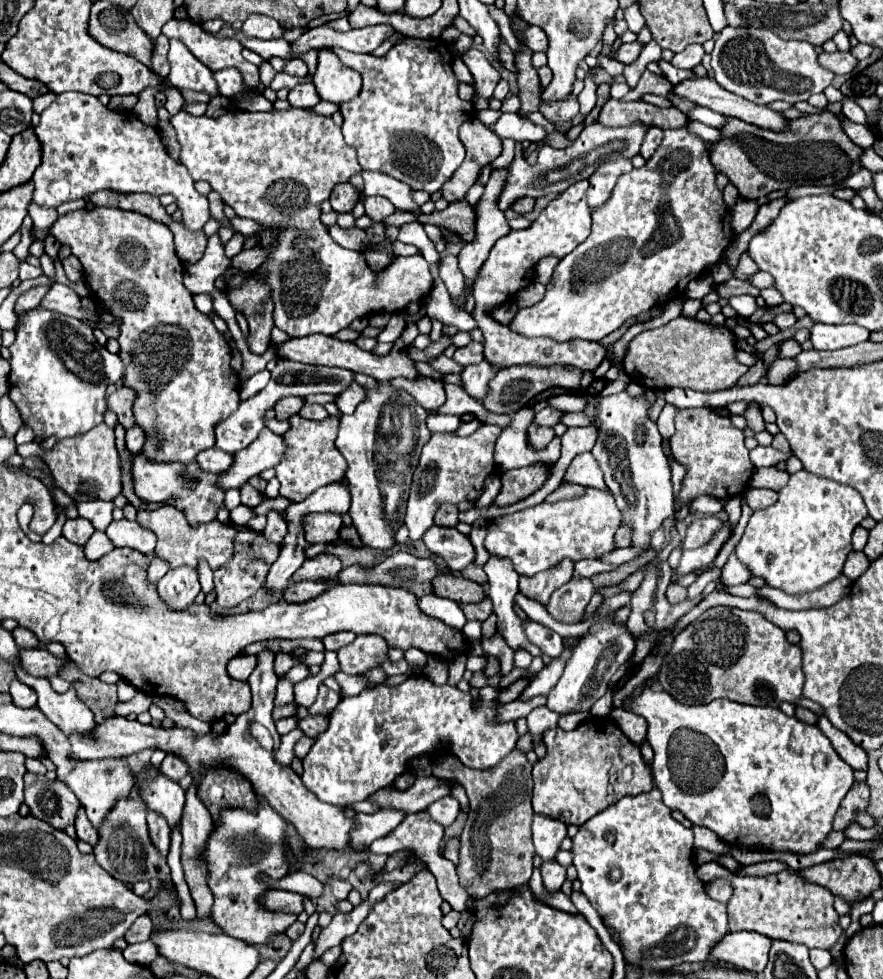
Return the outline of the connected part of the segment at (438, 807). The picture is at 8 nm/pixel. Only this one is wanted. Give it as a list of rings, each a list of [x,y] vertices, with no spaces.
[[[444,796],[444,798],[436,800],[434,804],[430,804],[424,812],[428,812],[434,822],[438,822],[442,826],[450,826],[456,820],[458,810],[460,810],[460,804],[452,796]]]

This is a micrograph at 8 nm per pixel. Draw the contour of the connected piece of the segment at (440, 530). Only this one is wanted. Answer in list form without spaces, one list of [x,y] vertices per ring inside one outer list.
[[[430,526],[422,536],[430,552],[444,558],[450,570],[462,570],[476,562],[476,550],[470,542],[470,536],[458,532],[456,528]]]

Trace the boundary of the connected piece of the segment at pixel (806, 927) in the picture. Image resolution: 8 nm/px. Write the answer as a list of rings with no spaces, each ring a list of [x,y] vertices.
[[[718,860],[700,864],[696,868],[704,883],[715,878],[730,880],[734,894],[730,898],[730,930],[754,930],[772,940],[792,940],[802,942],[808,948],[832,948],[842,936],[842,926],[838,922],[838,912],[834,910],[834,896],[828,888],[812,884],[798,876],[794,870],[784,870],[770,876],[736,876]]]

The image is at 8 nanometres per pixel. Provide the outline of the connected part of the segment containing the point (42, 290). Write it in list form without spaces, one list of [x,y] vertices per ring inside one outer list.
[[[34,286],[28,292],[20,294],[20,298],[16,302],[16,308],[14,308],[16,314],[20,316],[22,312],[30,312],[32,308],[36,308],[40,304],[40,300],[46,296],[46,292],[48,292],[48,286]]]

